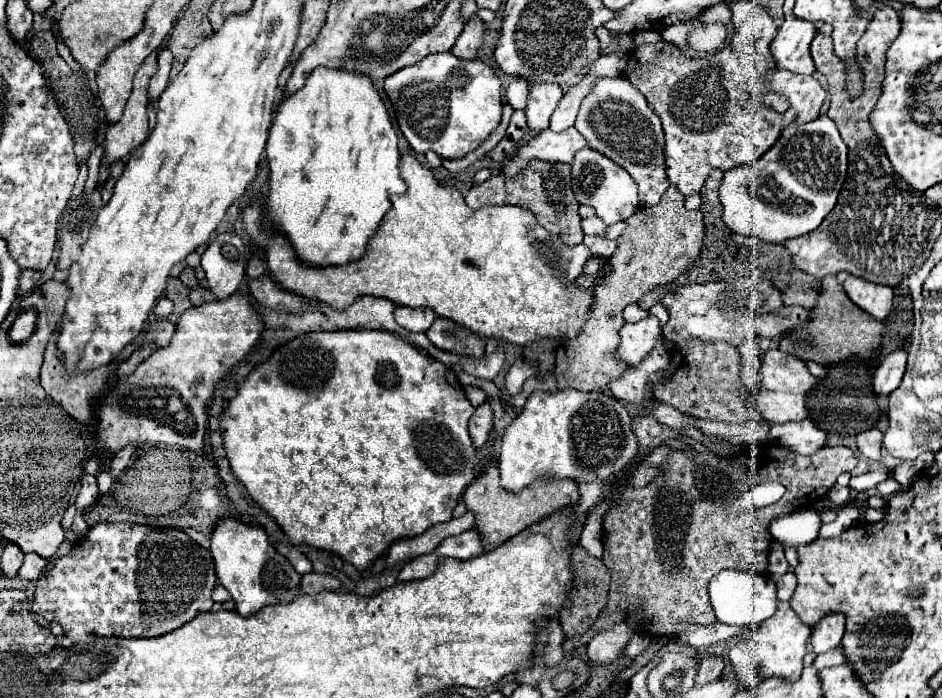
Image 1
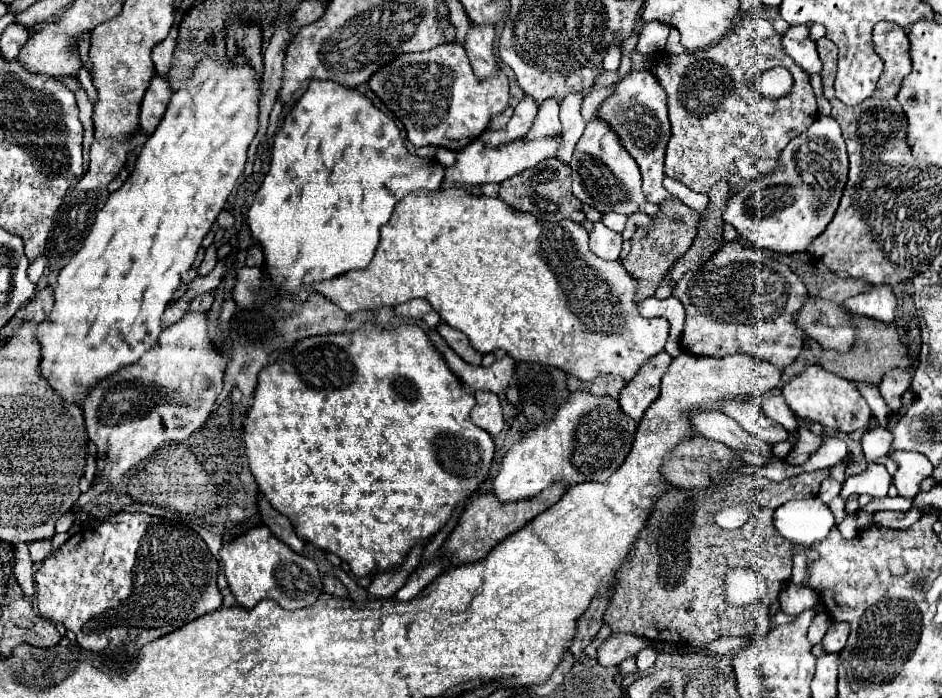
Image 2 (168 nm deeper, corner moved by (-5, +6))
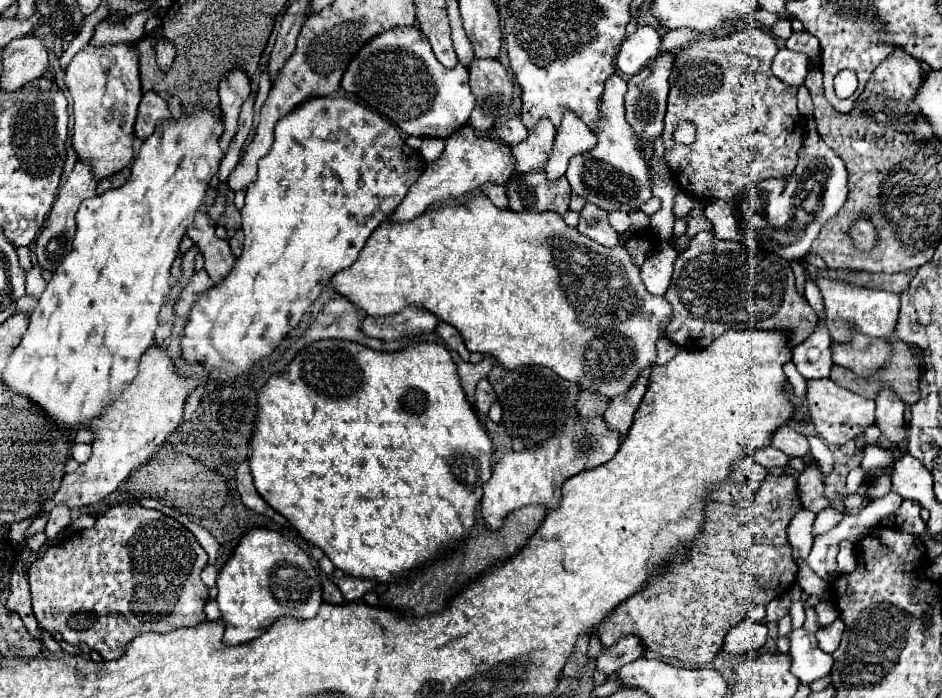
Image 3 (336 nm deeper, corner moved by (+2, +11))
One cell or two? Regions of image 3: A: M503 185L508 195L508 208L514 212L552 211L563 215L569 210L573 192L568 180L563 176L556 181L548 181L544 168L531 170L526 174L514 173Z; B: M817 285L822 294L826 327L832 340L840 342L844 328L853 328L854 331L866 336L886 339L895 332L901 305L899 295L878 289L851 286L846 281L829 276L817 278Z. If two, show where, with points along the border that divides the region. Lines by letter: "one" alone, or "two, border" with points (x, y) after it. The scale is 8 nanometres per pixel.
A: one
B: one

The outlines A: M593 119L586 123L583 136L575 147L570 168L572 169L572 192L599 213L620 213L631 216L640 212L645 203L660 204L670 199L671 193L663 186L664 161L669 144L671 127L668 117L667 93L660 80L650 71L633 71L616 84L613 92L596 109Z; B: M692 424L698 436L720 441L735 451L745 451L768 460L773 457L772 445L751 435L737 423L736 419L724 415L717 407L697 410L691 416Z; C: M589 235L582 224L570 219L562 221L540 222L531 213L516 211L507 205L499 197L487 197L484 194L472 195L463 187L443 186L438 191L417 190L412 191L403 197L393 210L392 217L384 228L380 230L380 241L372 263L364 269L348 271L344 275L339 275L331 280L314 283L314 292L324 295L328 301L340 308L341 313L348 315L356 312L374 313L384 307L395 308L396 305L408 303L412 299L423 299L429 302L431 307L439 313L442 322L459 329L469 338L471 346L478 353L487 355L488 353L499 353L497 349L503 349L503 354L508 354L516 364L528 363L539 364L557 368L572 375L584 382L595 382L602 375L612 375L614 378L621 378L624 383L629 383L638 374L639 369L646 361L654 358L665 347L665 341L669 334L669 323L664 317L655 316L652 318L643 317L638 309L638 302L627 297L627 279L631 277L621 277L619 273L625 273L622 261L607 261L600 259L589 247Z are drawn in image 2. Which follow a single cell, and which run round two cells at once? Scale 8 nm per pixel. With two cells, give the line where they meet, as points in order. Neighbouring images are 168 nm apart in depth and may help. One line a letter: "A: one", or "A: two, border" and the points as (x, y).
A: two, border (595, 116), (602, 118), (619, 136), (636, 163), (641, 175), (641, 190), (648, 201)
B: one
C: one

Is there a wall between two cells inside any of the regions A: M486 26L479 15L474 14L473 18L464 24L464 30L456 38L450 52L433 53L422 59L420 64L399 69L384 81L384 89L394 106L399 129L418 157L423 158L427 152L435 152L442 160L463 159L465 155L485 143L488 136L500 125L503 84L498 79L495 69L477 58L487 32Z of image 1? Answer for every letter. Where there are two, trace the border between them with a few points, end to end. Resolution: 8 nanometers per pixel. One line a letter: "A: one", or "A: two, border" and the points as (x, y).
A: two, border (449, 52), (459, 58), (476, 58)

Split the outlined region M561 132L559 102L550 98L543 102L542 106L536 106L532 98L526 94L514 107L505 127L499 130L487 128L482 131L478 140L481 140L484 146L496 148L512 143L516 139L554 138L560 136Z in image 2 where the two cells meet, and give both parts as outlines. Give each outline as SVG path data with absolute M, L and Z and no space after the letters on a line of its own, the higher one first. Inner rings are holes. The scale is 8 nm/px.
M526 94L524 99L514 107L514 111L505 127L499 130L487 128L487 130L482 131L478 140L481 140L484 146L496 148L512 143L516 139L524 139L535 122L537 113L538 106Z
M550 98L538 106L535 122L524 139L554 138L560 136L561 132L560 104L556 99Z

